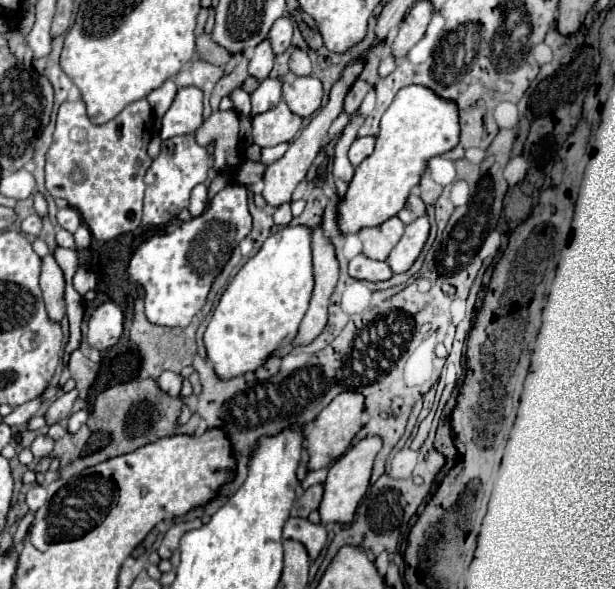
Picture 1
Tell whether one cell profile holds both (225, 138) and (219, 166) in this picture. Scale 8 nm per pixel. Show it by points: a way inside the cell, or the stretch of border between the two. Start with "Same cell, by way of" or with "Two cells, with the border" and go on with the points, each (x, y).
Same cell, by way of (220, 159)

